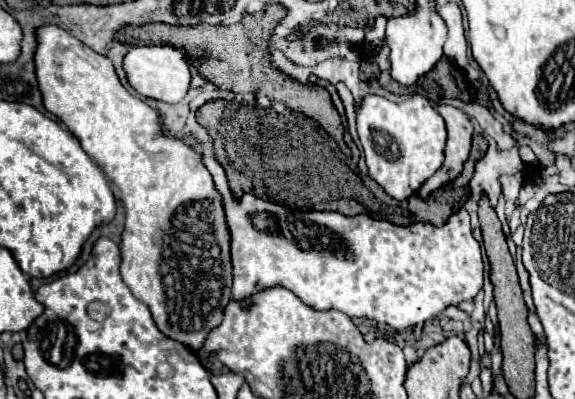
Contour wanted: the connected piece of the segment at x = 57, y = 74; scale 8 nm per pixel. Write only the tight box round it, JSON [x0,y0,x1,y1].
[35,25,231,349]

